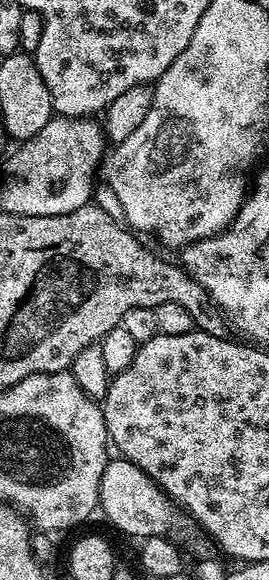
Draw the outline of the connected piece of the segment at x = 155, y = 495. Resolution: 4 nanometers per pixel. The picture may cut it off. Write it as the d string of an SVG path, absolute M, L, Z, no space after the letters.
M123 456L109 460L102 472L98 510L101 515L104 513L108 517L110 525L117 526L122 533L138 540L165 537L167 530L180 522L172 499L150 475L142 472L129 458Z

